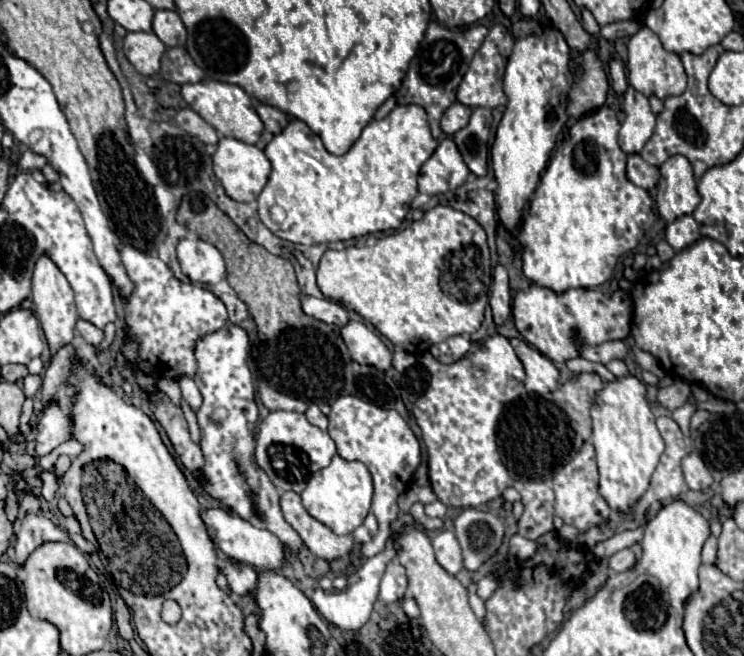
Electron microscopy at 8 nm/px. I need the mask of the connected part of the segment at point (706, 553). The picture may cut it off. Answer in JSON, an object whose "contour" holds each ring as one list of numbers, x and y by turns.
{"contour":[[711,535,703,547,703,563,717,565,717,539]]}

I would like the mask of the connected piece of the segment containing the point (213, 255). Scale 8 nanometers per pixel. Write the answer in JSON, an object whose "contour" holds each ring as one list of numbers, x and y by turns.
{"contour":[[183,237,177,243,181,271,193,283,219,283,225,277,225,261,215,245,203,239]]}

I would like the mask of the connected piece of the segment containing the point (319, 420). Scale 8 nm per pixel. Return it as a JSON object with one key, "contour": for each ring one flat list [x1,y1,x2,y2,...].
{"contour":[[311,403,309,405,309,409,305,411,305,417,307,417,307,421,311,423,311,425,315,425,315,427,319,427,319,429,327,429,327,417,321,413,321,409,315,405,315,403]]}

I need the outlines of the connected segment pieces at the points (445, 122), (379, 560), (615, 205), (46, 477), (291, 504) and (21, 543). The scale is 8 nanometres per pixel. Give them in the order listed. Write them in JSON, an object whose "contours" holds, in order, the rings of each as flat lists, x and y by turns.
{"contours":[[[453,103,443,113,443,119,441,119,443,133,447,133,447,135,457,133,459,129,463,129,469,123,469,117,471,117,471,107,467,107,463,103]],[[387,541,387,549,371,559,365,559,361,563,361,567,357,569,357,573,353,577,349,577,349,583,343,591,323,591,323,589,315,589,311,601,313,605,317,607,317,611,327,619,331,621,333,625,345,629,345,631,355,631,355,629,361,629,371,613,373,613,373,607,375,607,375,601,377,601,377,595,379,595,379,581,383,577,383,571,385,571,385,565,395,557,395,549,391,545,391,541]],[[601,107,577,119,569,127,569,139,563,139,557,145,545,173,541,175,539,187,533,193,529,211,517,233,523,261,521,265,523,279,539,287,547,287,555,293,563,293,573,287,603,285,611,277,617,259,627,251,635,249,635,245,645,233,645,223,647,229,655,223,654,200,645,189,633,185,625,177,627,155,617,145,617,131,619,121,615,111,609,107]],[[49,471,41,473,41,481,43,481,43,497,47,501,51,501,55,497,55,491,60,488,62,482,53,473,49,473]],[[287,491,281,495,281,511,285,521,301,535,305,545,321,559,335,561,343,555,349,555,355,549,355,541,351,535,335,535,327,525,313,519,295,491]],[[27,513,21,521,21,529,17,533,17,545,15,545,15,561,21,565,25,563,25,559,45,541,67,541,69,533,65,529,61,529,59,525,51,523,49,519,35,515,35,513]]]}

